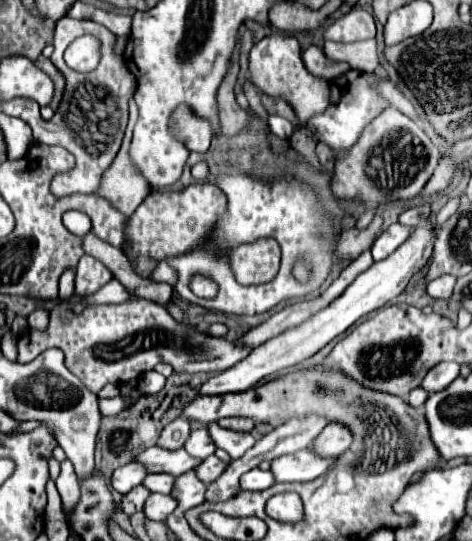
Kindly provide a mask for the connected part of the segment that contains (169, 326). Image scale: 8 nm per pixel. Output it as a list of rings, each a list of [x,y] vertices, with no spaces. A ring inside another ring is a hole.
[[[73,294],[69,302],[59,302],[49,314],[47,330],[25,330],[17,342],[17,360],[27,364],[43,350],[57,346],[65,352],[67,368],[79,376],[83,384],[91,388],[91,392],[97,394],[105,384],[125,384],[141,378],[141,374],[153,370],[153,366],[159,362],[171,364],[177,374],[223,372],[247,358],[253,350],[251,346],[201,332],[189,322],[179,322],[163,304],[147,298],[133,298],[123,304],[87,304],[81,312],[75,312],[75,306],[83,300],[85,296]],[[63,318],[69,322],[63,324]]]

